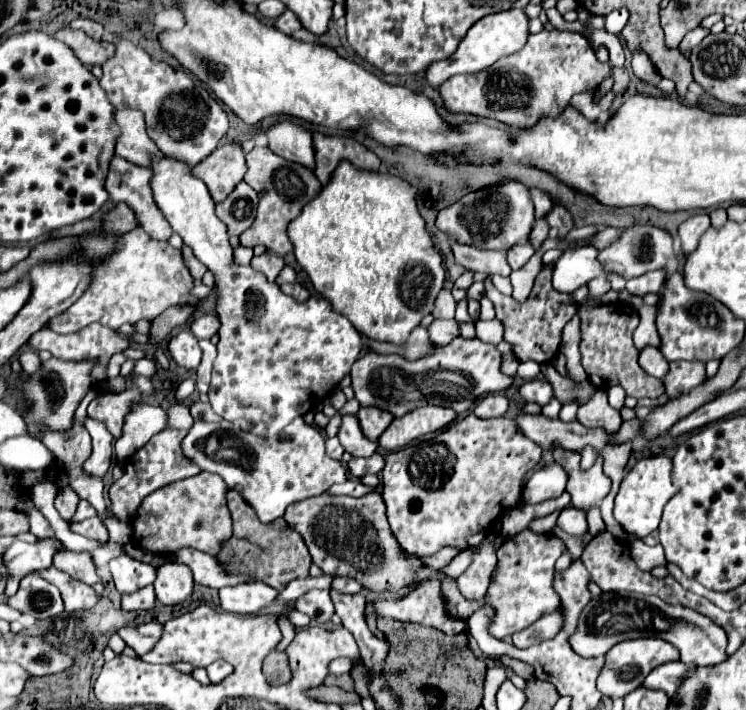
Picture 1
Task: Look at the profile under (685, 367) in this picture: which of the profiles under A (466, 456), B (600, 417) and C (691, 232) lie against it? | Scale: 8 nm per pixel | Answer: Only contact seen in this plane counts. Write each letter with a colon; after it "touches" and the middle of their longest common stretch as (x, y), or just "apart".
A: apart
B: apart
C: apart

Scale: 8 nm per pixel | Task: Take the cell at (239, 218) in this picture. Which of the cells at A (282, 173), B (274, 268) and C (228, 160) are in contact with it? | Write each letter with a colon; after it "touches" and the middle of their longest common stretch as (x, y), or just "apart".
A: touches (256, 207)
B: apart
C: touches (229, 192)

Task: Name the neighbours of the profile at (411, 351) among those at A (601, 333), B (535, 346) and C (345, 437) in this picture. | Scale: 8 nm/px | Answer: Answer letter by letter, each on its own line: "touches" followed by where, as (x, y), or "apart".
A: apart
B: apart
C: apart

